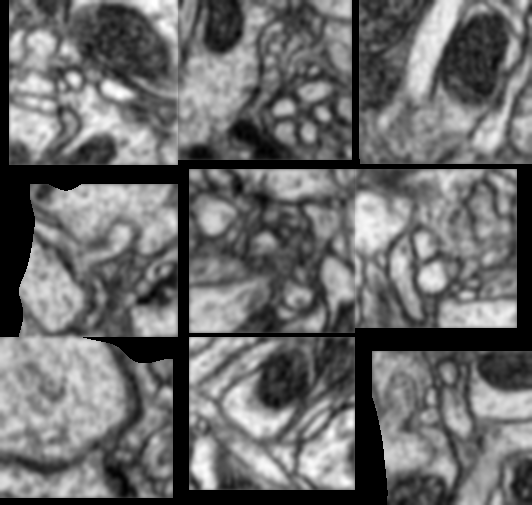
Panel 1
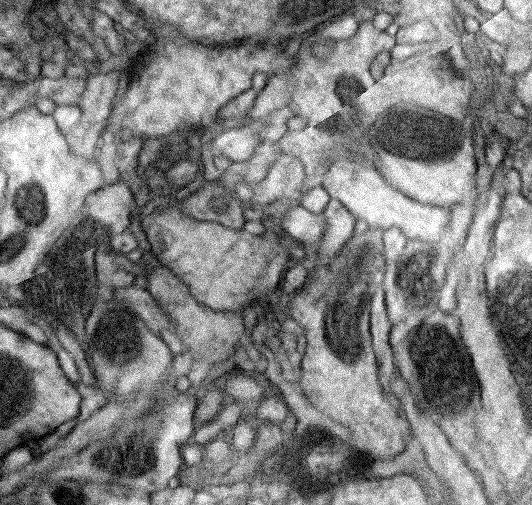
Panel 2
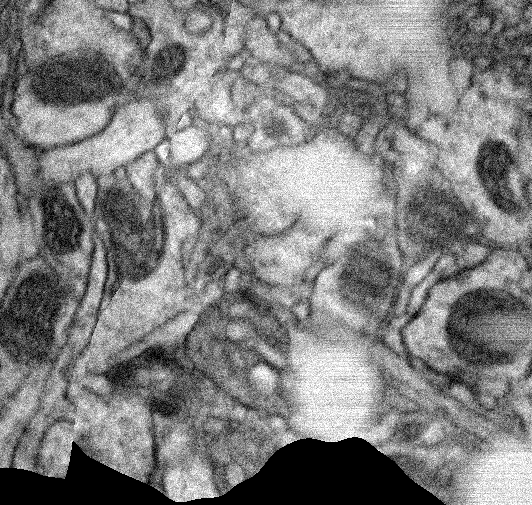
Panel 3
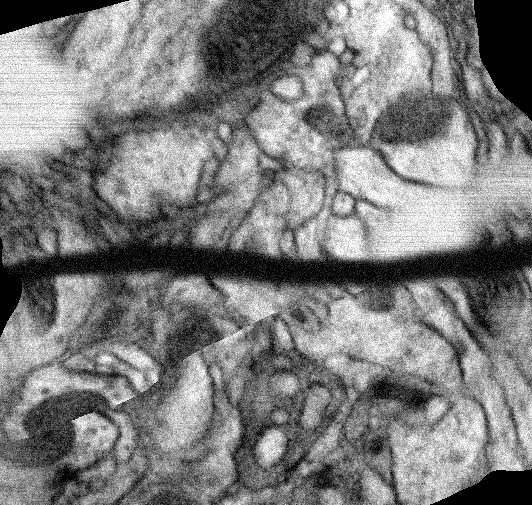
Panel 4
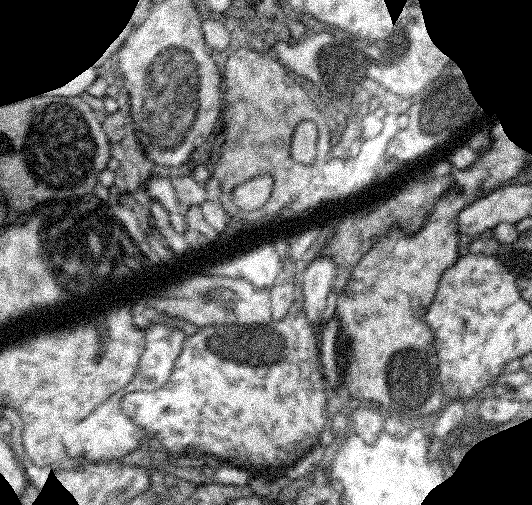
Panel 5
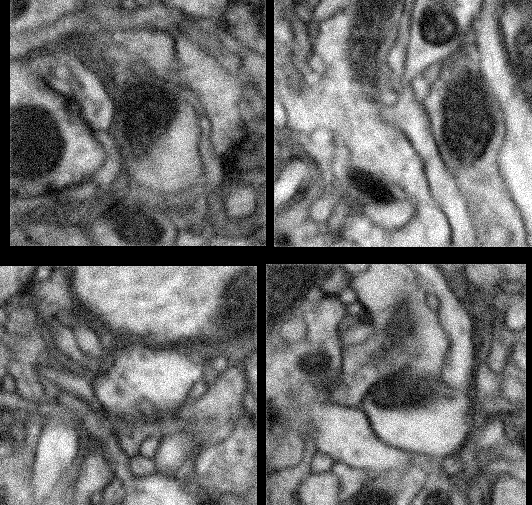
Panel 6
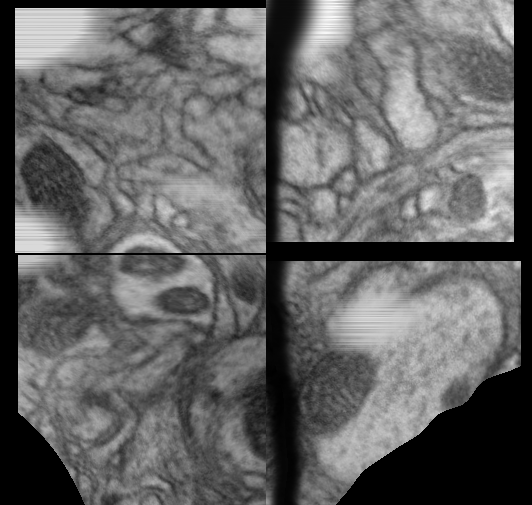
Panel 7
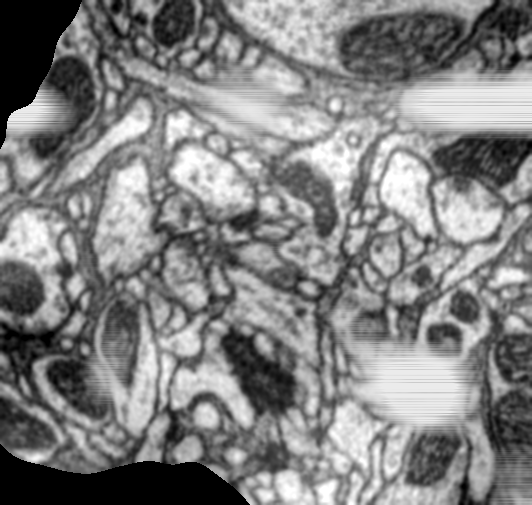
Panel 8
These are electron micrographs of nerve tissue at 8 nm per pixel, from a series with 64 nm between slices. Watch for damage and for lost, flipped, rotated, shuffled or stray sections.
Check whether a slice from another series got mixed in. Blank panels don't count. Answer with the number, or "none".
5

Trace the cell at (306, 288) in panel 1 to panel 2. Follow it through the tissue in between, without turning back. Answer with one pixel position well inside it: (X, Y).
(124, 242)

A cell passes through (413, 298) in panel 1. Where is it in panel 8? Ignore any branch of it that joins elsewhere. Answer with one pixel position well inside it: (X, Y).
(412, 247)

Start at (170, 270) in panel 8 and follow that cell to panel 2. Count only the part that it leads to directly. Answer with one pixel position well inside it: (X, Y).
(198, 327)

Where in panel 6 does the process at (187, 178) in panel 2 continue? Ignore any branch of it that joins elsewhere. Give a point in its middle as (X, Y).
(139, 467)

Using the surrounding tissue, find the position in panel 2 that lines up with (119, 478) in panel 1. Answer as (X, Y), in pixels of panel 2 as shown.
(138, 57)

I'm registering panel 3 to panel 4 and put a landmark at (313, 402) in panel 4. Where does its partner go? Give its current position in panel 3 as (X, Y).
(216, 352)

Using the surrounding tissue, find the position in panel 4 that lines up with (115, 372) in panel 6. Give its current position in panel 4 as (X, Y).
(114, 167)

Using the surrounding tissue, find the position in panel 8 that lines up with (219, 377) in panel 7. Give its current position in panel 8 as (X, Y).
(495, 223)

